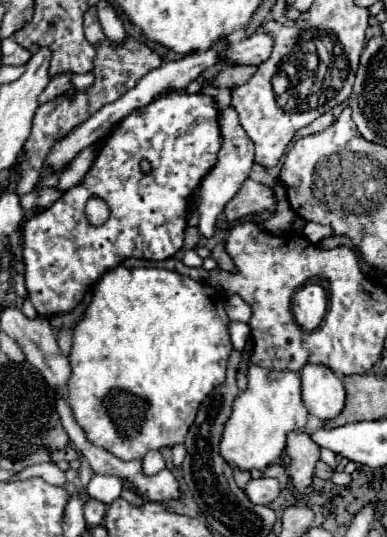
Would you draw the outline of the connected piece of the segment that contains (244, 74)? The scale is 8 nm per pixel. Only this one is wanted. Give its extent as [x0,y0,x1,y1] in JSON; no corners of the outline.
[214,65,258,87]

